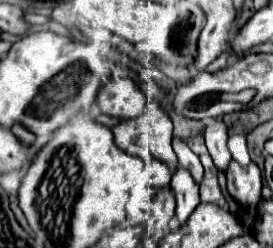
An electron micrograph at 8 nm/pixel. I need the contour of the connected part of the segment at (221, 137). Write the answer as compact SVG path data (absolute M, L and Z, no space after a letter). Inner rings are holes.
M214 118L212 124L206 124L204 138L206 138L206 146L208 146L208 152L210 152L216 168L226 170L232 156L230 156L230 150L226 146L228 126L222 122L222 118Z

